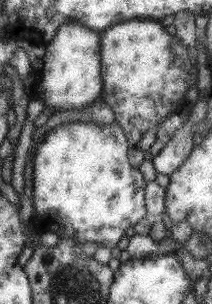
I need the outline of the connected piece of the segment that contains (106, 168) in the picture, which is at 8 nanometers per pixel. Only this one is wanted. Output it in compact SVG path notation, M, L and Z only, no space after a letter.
M75 118L70 124L62 124L50 130L37 145L32 159L32 202L36 215L30 221L36 236L43 232L54 232L59 238L62 235L72 237L78 244L96 242L98 247L104 244L111 249L122 238L124 230L146 214L144 180L140 172L134 170L126 160L126 134L118 129L114 138L108 138L101 133L102 125Z

